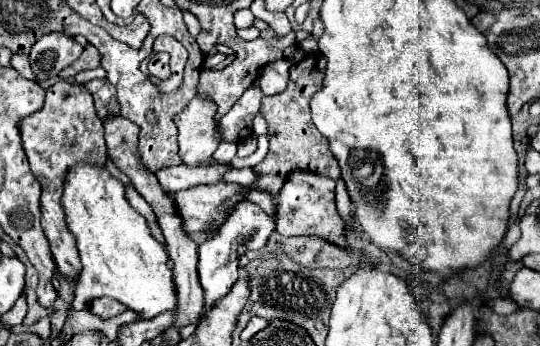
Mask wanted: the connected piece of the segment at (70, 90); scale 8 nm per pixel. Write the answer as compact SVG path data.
M68 81L54 83L46 91L46 101L42 111L36 111L36 115L24 119L20 131L22 131L24 151L30 161L30 169L42 185L42 229L44 235L48 237L50 251L56 261L56 269L60 275L76 281L82 271L82 263L78 257L76 239L66 227L66 217L60 199L64 191L66 173L72 167L76 167L78 163L92 163L98 167L106 165L104 127L100 117L96 115L92 93L78 83L68 83Z

